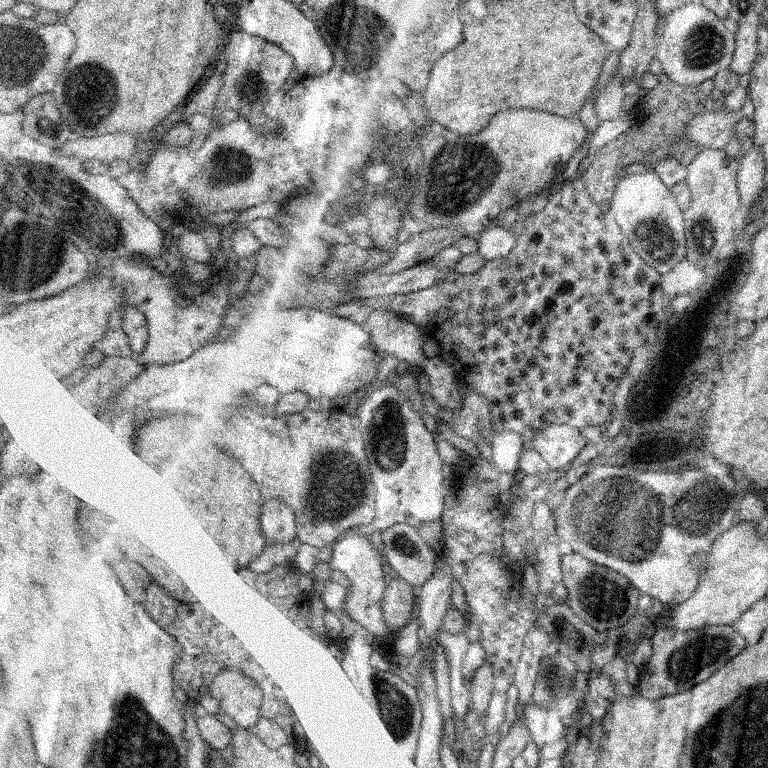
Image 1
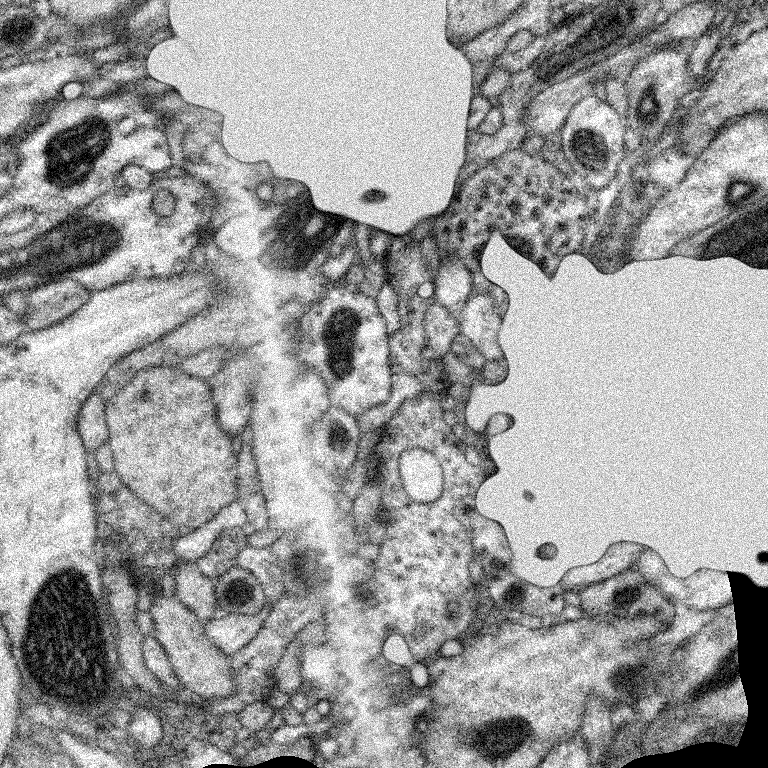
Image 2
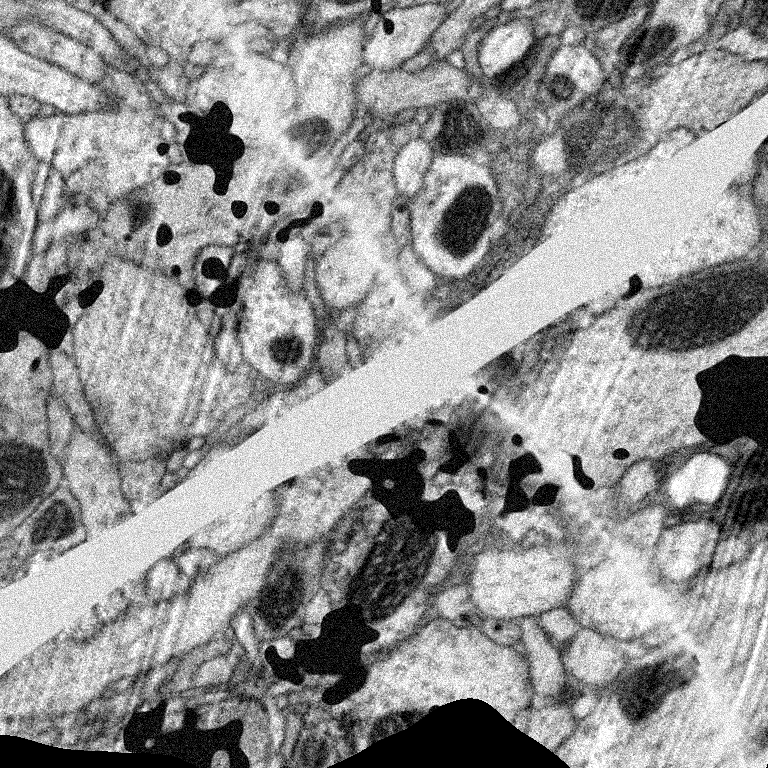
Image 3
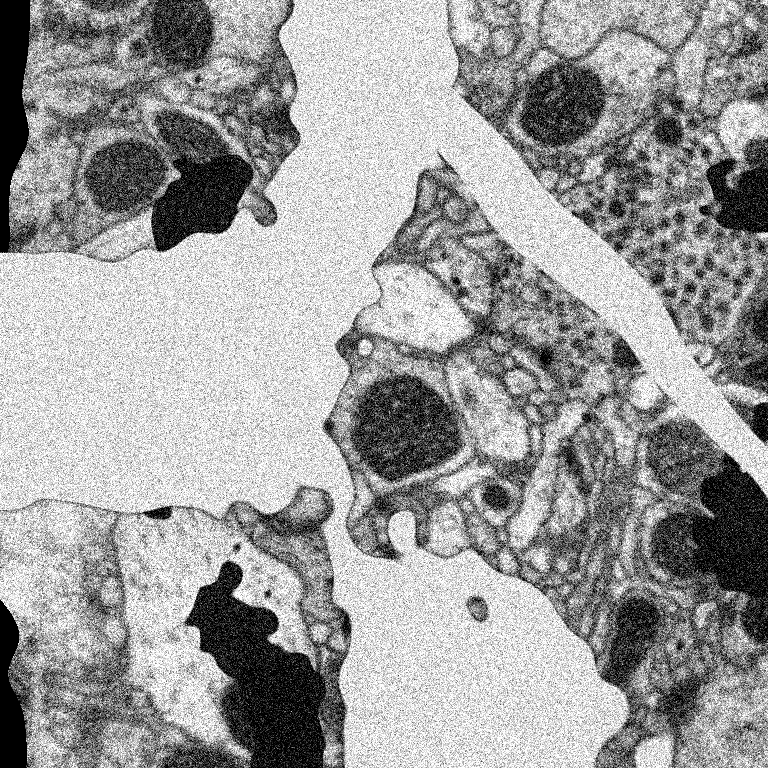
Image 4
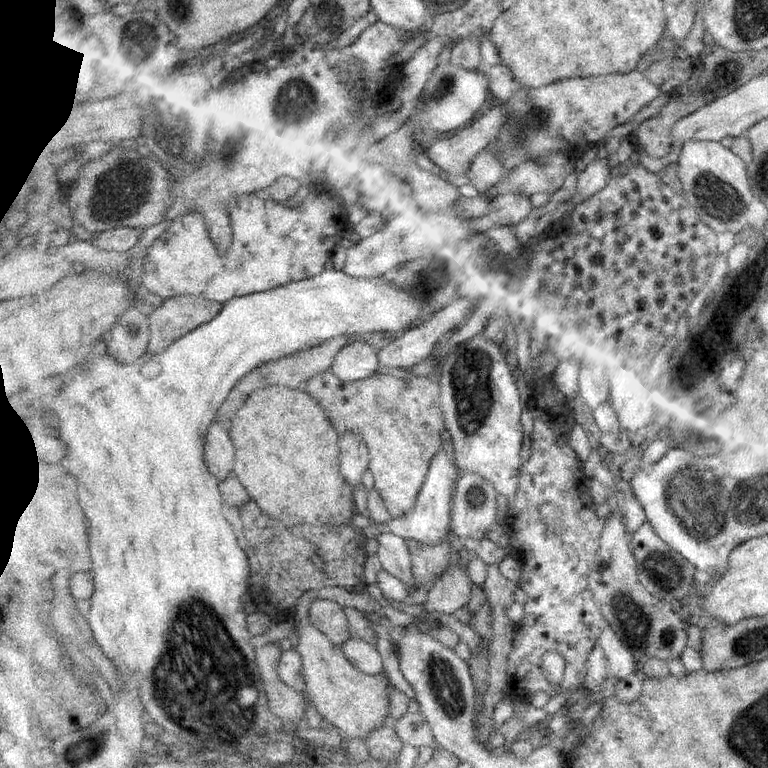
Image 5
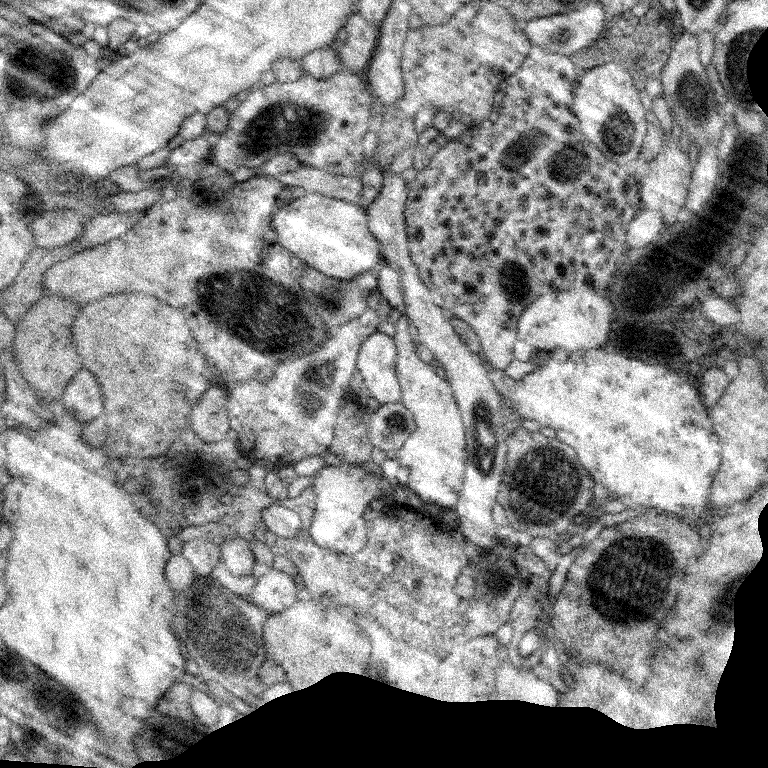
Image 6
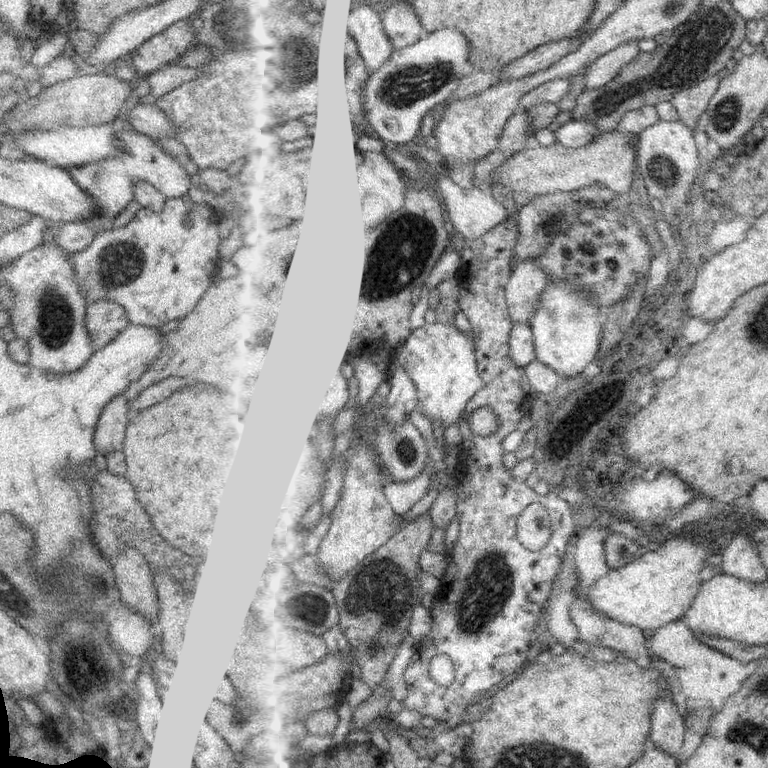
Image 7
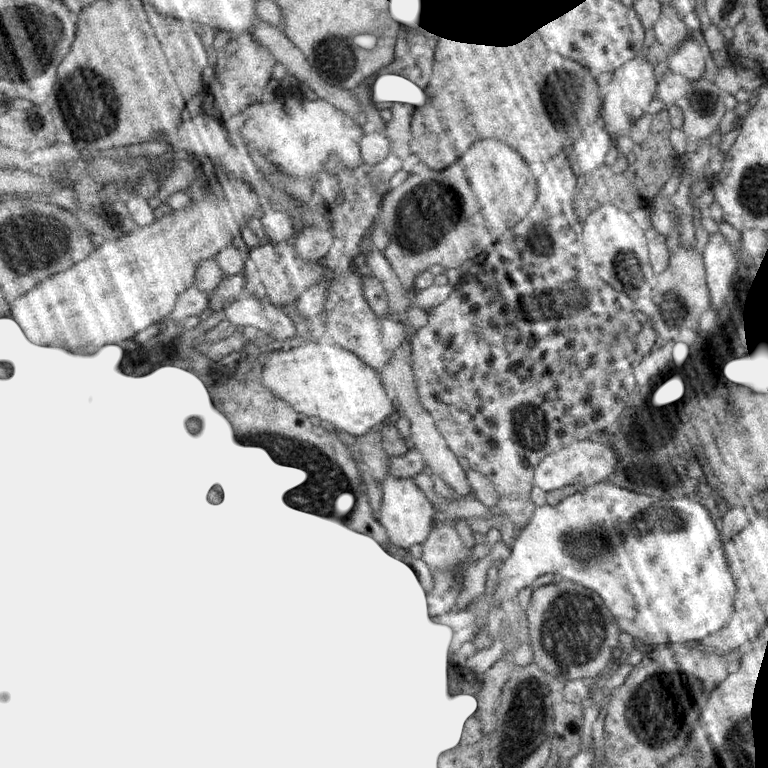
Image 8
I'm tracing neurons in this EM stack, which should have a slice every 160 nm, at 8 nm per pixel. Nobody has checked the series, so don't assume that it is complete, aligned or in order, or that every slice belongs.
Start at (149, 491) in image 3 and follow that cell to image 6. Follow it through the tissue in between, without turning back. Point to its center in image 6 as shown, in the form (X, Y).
(237, 557)

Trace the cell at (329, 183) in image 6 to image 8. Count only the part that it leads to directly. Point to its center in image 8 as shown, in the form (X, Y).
(246, 311)

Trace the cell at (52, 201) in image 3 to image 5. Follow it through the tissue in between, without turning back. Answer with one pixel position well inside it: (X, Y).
(178, 317)

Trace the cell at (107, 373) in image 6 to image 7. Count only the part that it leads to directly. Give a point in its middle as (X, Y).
(205, 483)

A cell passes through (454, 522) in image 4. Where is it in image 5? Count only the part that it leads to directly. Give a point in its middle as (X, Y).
(431, 523)

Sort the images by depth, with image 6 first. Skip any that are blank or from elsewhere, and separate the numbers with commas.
6, 8, 4, 1, 5, 2, 7, 3

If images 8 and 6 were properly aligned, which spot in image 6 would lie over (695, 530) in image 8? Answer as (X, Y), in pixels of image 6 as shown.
(666, 394)

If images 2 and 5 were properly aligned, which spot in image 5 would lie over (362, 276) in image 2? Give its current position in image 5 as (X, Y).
(501, 314)

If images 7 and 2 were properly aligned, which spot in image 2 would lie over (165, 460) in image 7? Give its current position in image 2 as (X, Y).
(148, 434)

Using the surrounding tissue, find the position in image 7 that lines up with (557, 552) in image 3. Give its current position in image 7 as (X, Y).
(651, 569)

